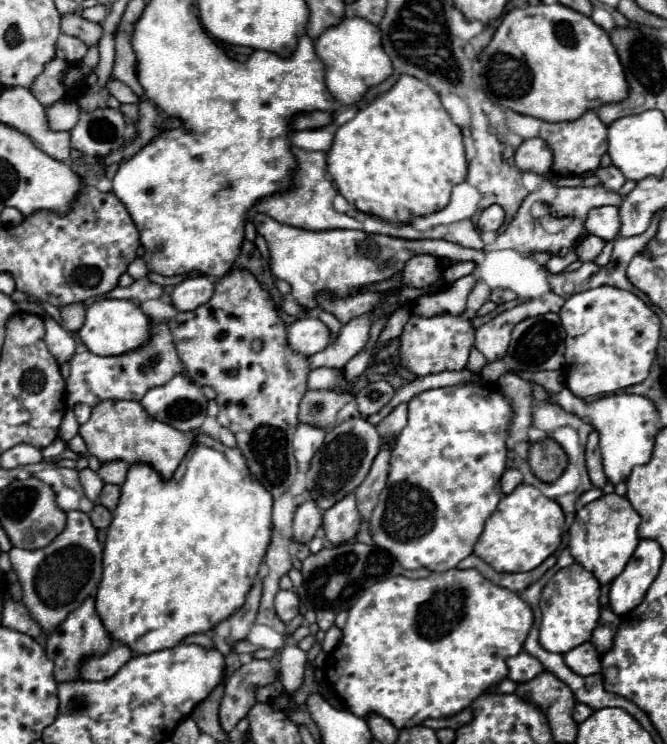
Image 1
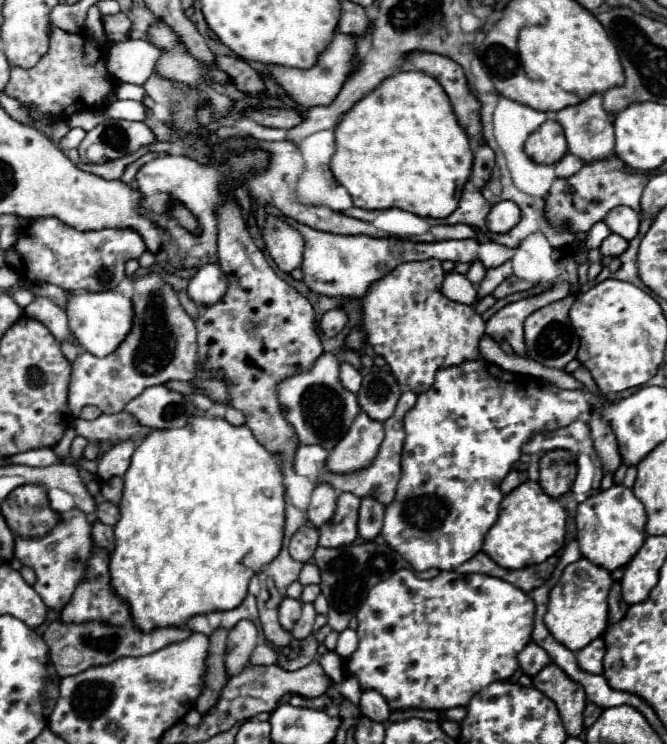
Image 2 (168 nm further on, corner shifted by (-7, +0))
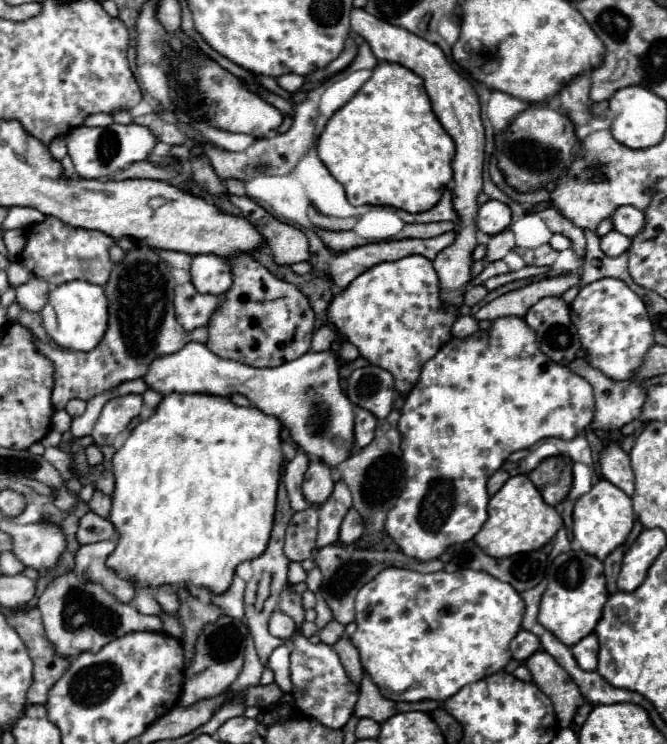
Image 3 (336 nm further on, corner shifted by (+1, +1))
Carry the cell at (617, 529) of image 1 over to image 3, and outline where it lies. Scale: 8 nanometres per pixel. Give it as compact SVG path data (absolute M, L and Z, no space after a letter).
M599 480L587 494L583 494L575 502L573 538L579 542L583 552L599 560L605 560L615 548L619 548L625 542L633 524L635 524L635 516L633 516L631 498L621 488L617 488L607 480Z

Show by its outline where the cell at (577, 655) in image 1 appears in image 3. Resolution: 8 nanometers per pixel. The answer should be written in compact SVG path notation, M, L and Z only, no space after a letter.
M595 634L585 636L571 650L573 650L573 656L575 656L577 664L583 670L595 670L597 668L597 650L599 650L599 644L597 644L597 636Z

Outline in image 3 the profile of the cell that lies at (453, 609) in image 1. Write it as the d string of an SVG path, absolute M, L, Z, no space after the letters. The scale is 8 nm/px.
M387 568L365 584L355 600L357 632L351 636L359 650L363 670L371 676L385 698L395 702L445 702L463 686L501 672L509 660L509 642L521 630L525 602L511 584L499 582L487 572L471 568L449 572L419 574L403 568Z

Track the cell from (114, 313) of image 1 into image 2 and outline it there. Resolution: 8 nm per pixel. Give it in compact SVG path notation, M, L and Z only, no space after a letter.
M119 291L73 293L67 299L65 313L69 321L69 331L75 341L95 357L105 357L113 353L127 337L127 331L131 331L131 301Z

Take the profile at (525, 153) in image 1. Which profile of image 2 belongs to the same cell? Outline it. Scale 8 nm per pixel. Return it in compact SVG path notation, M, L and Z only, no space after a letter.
M545 121L525 141L525 153L535 163L555 165L567 153L563 127L557 121Z

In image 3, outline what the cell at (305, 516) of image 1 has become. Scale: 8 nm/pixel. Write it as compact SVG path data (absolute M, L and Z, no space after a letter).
M311 462L305 472L305 482L303 482L305 500L313 506L321 506L331 496L331 490L333 490L331 468L321 462Z

